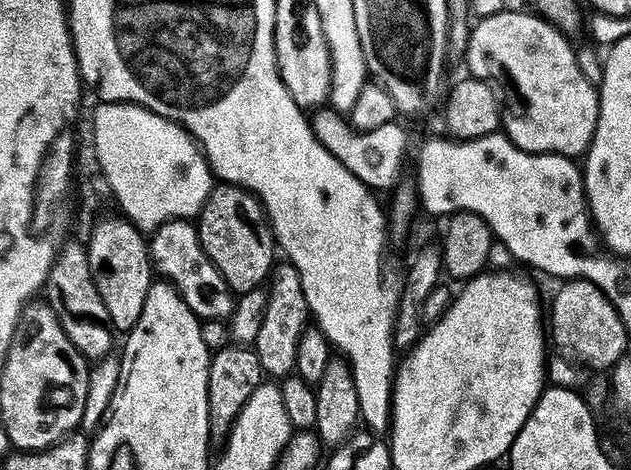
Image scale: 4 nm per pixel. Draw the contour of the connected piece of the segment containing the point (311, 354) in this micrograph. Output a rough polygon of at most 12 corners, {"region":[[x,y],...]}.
{"region":[[307,328],[297,374],[317,388],[321,446],[341,448],[360,425],[360,401],[345,362]]}

